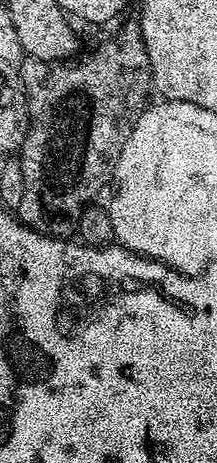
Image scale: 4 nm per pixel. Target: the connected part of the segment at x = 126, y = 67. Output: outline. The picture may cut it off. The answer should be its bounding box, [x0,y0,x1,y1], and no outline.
[17,20,152,235]

